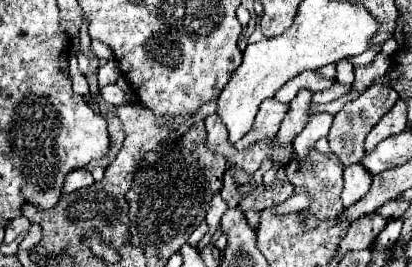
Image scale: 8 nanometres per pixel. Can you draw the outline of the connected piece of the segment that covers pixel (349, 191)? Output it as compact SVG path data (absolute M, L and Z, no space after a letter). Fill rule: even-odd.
M362 164L344 168L344 190L342 190L344 208L362 200L370 190L370 184L372 184L372 174L368 174L368 170L364 170Z

